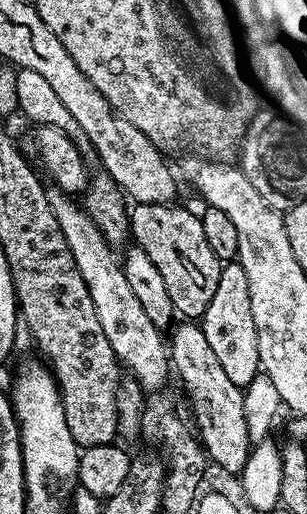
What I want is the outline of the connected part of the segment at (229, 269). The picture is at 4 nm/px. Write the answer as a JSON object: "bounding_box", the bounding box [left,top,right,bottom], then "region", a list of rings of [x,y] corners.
{"bounding_box":[202,261,262,389],"region":[[[228,261],[221,266],[218,289],[214,289],[210,305],[206,305],[202,326],[211,351],[218,356],[230,381],[241,389],[248,387],[262,368],[258,357],[258,329],[254,329],[254,312],[250,310],[250,285],[246,281],[246,269],[242,269],[239,261]]]}

